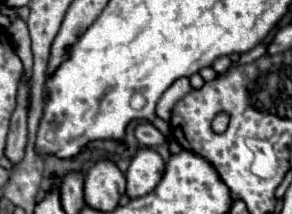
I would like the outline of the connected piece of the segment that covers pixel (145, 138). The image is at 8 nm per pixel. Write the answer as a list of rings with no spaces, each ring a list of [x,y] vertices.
[[[141,123],[141,125],[137,125],[135,137],[137,137],[137,141],[139,141],[141,145],[147,145],[147,147],[155,147],[155,145],[161,145],[161,143],[167,141],[151,123]]]

